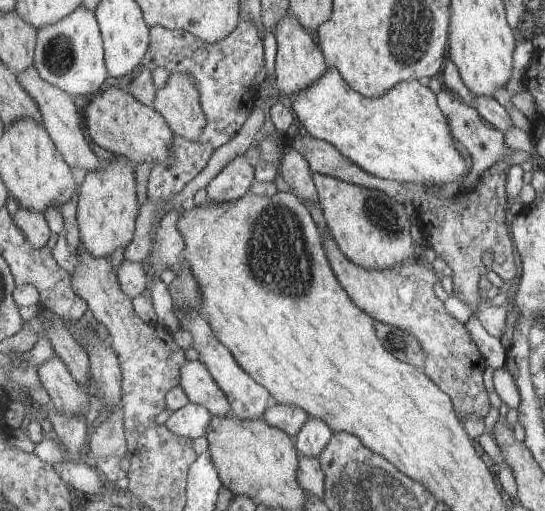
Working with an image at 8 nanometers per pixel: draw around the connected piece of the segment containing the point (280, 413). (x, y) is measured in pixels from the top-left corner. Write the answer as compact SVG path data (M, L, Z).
M277 402L266 410L263 418L265 418L271 426L279 427L295 439L301 432L303 426L306 425L310 414L300 406Z

